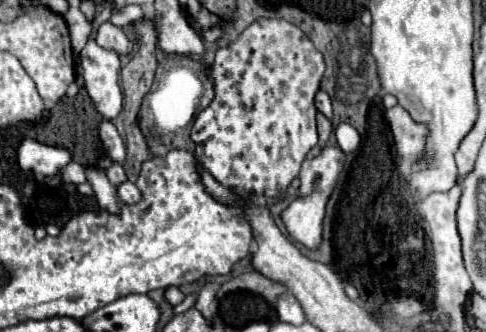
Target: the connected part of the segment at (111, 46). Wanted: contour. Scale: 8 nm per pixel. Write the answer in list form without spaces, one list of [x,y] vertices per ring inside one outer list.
[[[104,22],[100,28],[98,28],[98,36],[96,36],[96,44],[106,48],[106,50],[112,50],[120,56],[126,56],[132,52],[134,44],[130,42],[130,38],[124,34],[122,28],[116,28],[112,26],[110,22]]]

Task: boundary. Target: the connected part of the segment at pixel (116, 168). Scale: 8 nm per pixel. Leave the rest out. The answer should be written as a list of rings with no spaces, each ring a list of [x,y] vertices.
[[[114,162],[108,170],[106,170],[106,176],[108,176],[108,180],[116,186],[116,184],[120,184],[120,182],[124,182],[126,180],[126,174],[124,174],[124,168],[118,164],[118,162]]]

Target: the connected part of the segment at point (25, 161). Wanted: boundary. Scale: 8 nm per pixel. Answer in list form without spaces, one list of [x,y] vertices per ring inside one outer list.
[[[24,138],[18,146],[18,166],[24,172],[54,176],[70,160],[72,160],[72,156],[66,148],[46,146],[46,144],[40,144],[30,138]]]

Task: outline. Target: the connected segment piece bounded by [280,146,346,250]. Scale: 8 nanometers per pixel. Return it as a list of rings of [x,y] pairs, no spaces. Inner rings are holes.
[[[326,146],[320,152],[320,156],[312,158],[312,160],[304,160],[302,168],[300,168],[300,194],[308,194],[308,196],[298,196],[280,214],[288,234],[296,242],[306,246],[308,250],[318,250],[322,244],[322,220],[324,220],[326,204],[328,204],[330,194],[334,192],[334,186],[336,186],[338,176],[344,168],[344,162],[346,162],[346,152],[342,152],[340,146]]]

